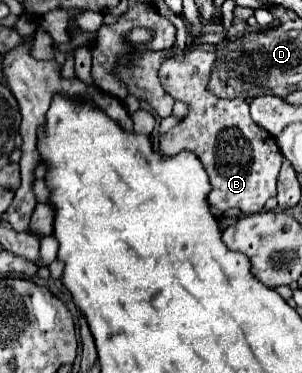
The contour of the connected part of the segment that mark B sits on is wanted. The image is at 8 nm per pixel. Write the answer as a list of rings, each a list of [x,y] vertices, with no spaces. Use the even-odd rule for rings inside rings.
[[[194,48],[192,52],[188,52],[182,62],[166,60],[162,64],[162,68],[158,72],[162,86],[176,100],[188,102],[190,112],[178,126],[174,126],[172,130],[168,130],[166,134],[160,136],[160,152],[166,156],[172,156],[172,154],[180,152],[182,148],[194,152],[202,160],[208,176],[210,176],[212,192],[210,192],[208,200],[210,200],[212,208],[216,208],[218,212],[226,212],[228,208],[240,208],[244,214],[254,214],[254,212],[260,212],[264,208],[264,202],[276,194],[276,176],[278,176],[278,170],[282,164],[282,154],[280,154],[276,140],[268,132],[264,132],[258,124],[254,124],[254,120],[250,118],[250,112],[248,112],[248,102],[244,98],[224,100],[208,90],[208,82],[210,82],[210,74],[212,74],[214,66],[216,66],[216,54],[204,52],[200,48]]]

